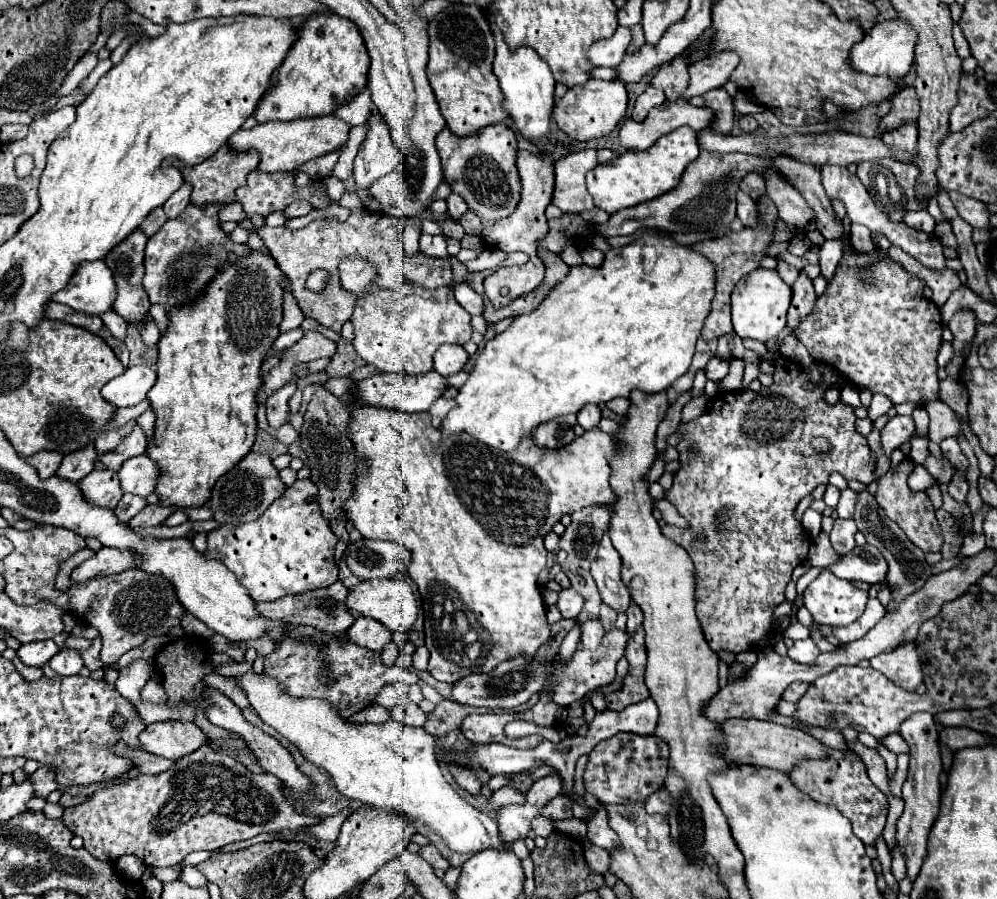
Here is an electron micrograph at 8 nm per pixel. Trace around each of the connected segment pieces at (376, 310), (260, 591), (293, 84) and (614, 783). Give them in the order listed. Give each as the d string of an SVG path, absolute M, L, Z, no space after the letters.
M358 257L344 259L340 263L340 281L342 287L360 295L356 301L354 313L350 317L354 325L354 349L380 373L408 373L420 375L432 369L432 355L444 343L464 345L470 341L472 325L470 313L454 299L452 289L420 289L410 283L404 283L396 289L368 289L368 283L376 277L376 271L370 263Z
M298 479L290 487L286 487L286 493L280 499L276 499L260 519L252 523L240 523L240 525L222 525L210 531L208 549L204 551L204 555L208 559L220 559L248 589L254 601L270 602L282 599L286 595L298 595L300 591L310 591L310 589L336 583L338 581L338 567L334 563L336 541L338 539L332 533L328 521L320 513L316 485L310 479L302 479L302 481Z
M334 11L308 15L298 31L296 43L290 47L278 69L278 85L264 95L254 117L258 123L266 123L272 119L292 121L300 117L330 115L342 103L356 97L366 85L368 63L368 49L364 47L356 23L336 15Z
M620 733L606 741L600 741L588 755L584 769L584 789L592 793L600 803L636 803L646 801L652 793L664 787L668 775L668 745L656 735L632 735Z

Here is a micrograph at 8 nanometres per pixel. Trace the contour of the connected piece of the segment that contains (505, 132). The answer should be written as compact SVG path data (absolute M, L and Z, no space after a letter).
M494 123L466 137L456 137L444 127L436 135L436 149L442 159L444 179L450 183L452 191L466 199L470 211L474 211L484 223L508 217L516 209L520 201L520 177L514 165L518 141L508 125Z

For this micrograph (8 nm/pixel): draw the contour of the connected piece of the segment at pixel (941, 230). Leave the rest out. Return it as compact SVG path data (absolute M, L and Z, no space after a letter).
M940 223L940 225L934 229L934 235L940 237L940 241L944 243L944 247L957 248L956 237L951 225L948 225L948 223Z

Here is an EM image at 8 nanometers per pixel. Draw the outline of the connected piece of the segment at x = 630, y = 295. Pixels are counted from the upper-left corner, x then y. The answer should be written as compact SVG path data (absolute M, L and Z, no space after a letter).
M644 233L638 241L626 245L622 249L610 249L600 267L588 267L588 265L572 267L570 275L550 291L550 295L544 299L544 303L540 303L540 307L536 311L516 317L504 333L496 335L492 341L488 341L484 345L484 349L478 353L474 369L468 375L468 381L458 389L458 395L454 397L456 407L442 421L442 427L440 427L442 435L448 437L448 435L468 433L468 435L472 435L472 439L476 439L488 447L494 447L500 451L516 451L520 441L526 439L528 435L532 435L532 431L538 425L552 421L560 415L578 413L588 403L598 405L598 403L608 403L614 397L630 397L630 393L634 389L640 389L650 395L668 389L678 377L682 377L688 371L688 367L692 363L694 345L700 337L704 317L710 313L712 297L714 297L714 265L706 257L694 253L690 247L678 245L666 237L658 237L656 233Z

